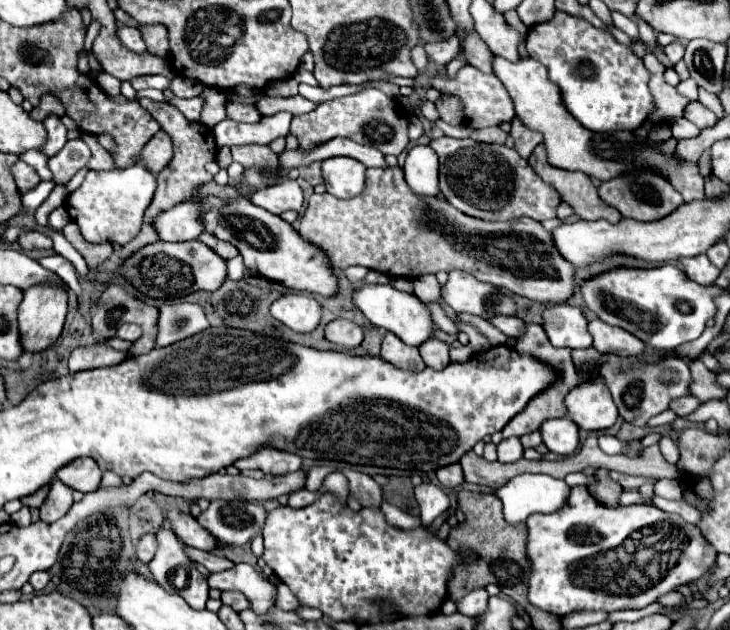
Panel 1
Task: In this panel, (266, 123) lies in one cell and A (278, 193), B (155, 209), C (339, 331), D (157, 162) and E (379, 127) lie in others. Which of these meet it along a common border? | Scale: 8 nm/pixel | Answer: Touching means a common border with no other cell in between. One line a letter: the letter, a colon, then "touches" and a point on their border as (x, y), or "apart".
A: apart
B: touches (214, 138)
C: apart
D: apart
E: touches (290, 122)

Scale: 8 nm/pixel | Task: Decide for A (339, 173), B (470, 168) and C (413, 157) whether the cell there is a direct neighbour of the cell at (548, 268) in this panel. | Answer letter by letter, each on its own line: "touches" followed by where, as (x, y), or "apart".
A: touches (351, 197)
B: touches (484, 218)
C: touches (414, 190)

